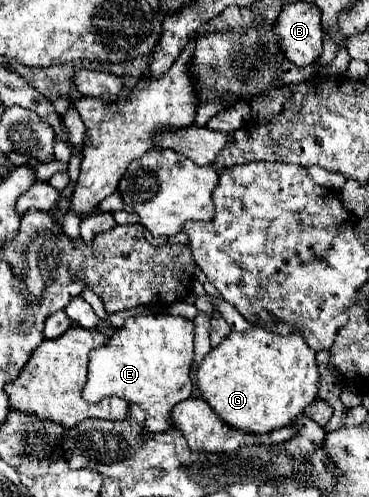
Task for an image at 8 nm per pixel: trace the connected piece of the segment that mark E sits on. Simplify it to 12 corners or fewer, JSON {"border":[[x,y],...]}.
{"border":[[131,317],[91,351],[87,401],[163,433],[191,397],[193,323]]}

